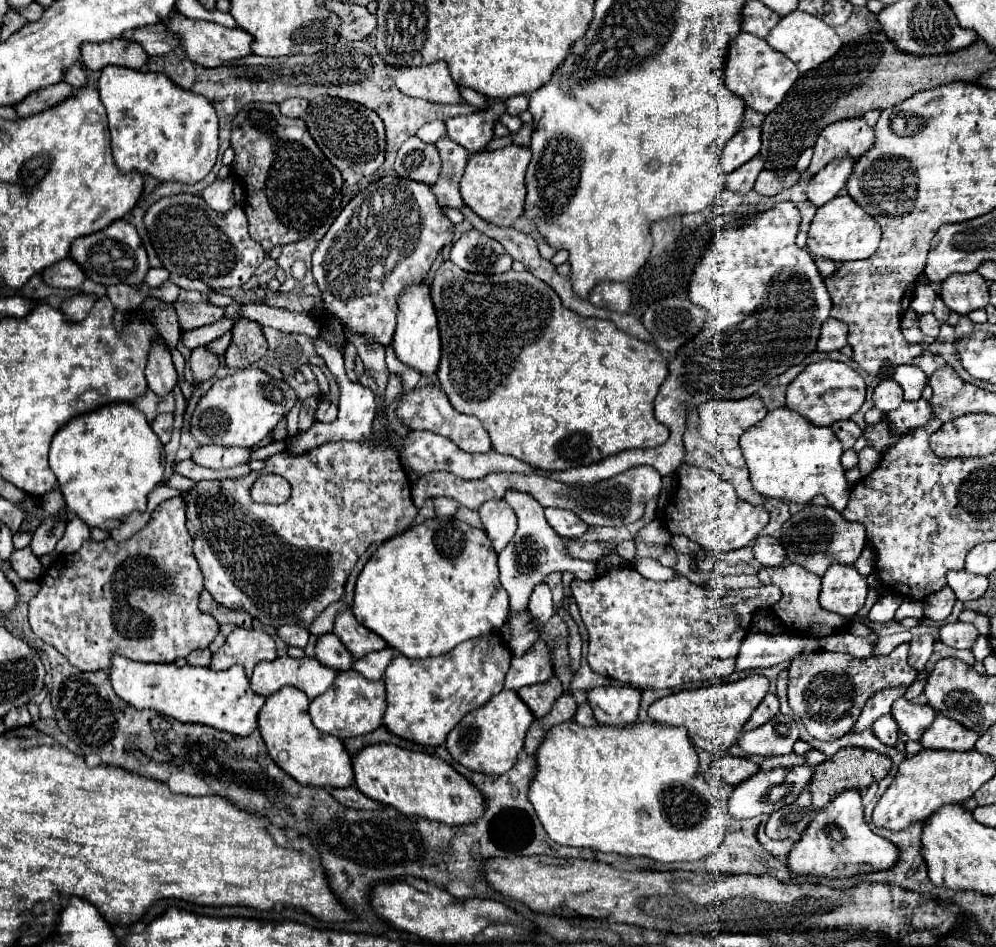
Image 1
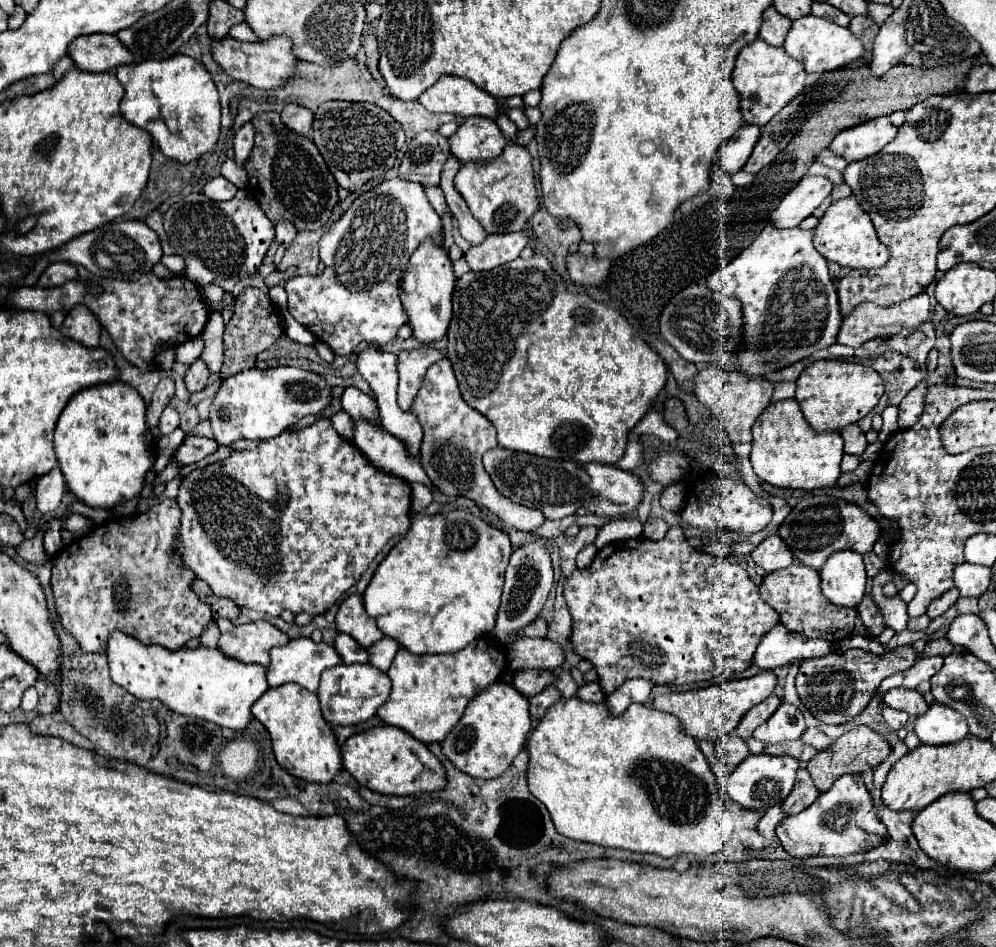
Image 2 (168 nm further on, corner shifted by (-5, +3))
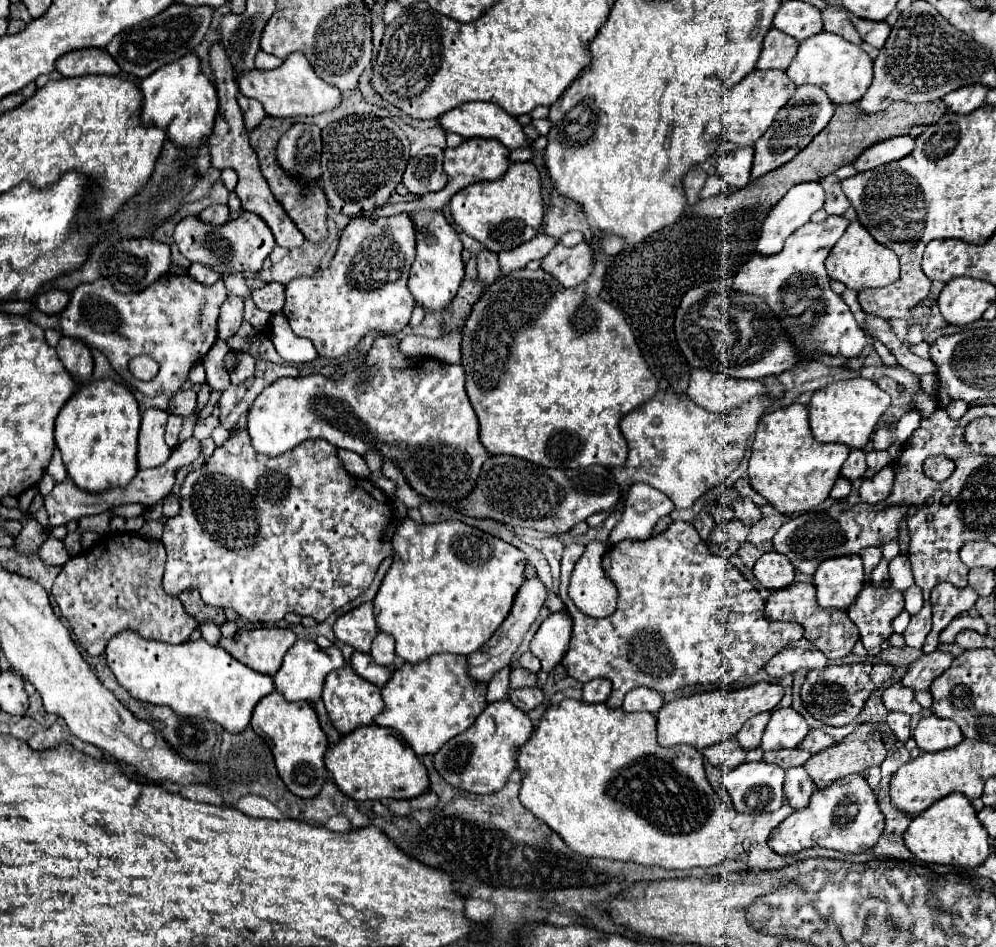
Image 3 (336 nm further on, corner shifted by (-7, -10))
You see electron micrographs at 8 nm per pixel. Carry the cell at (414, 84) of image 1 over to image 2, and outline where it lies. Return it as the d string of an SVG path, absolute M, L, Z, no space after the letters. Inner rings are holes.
M445 76L439 78L421 98L417 98L429 112L451 112L457 116L487 116L495 118L499 112L499 100L485 94L485 90L473 86L465 78Z

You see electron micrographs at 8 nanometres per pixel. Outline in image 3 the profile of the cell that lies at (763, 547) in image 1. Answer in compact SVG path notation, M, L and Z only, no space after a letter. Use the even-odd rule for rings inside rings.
M771 551L759 557L759 561L753 567L753 573L763 587L775 591L793 583L795 567L783 555L779 555L777 551Z

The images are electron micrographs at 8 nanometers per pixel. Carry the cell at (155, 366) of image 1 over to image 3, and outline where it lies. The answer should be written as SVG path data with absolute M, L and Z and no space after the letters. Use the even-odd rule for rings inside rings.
M147 409L143 413L139 429L139 451L137 451L139 469L159 467L169 459L171 449L163 441L167 417L169 415L161 409Z

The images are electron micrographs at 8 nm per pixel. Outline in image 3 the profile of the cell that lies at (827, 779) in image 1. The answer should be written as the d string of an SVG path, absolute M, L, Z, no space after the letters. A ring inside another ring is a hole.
M861 723L861 725L857 725L857 729L851 735L847 735L845 739L841 739L827 751L819 751L819 755L811 755L811 759L803 767L811 775L811 779L815 781L817 787L827 787L839 777L845 777L849 773L861 773L873 765L881 765L885 755L887 755L887 749L885 749L879 729L873 727L871 723Z

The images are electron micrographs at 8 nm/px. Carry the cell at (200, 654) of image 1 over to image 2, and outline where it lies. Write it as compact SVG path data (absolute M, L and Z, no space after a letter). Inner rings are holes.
M211 622L209 626L207 626L207 630L203 632L203 636L201 636L201 646L205 646L205 648L217 648L217 640L219 640L219 628L217 628L217 624L215 622Z

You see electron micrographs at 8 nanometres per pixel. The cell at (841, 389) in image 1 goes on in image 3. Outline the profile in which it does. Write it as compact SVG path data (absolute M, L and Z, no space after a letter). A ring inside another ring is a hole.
M849 379L831 383L819 391L809 401L809 421L813 437L821 443L845 443L853 449L863 449L869 441L881 415L887 411L891 397L879 389L871 379Z

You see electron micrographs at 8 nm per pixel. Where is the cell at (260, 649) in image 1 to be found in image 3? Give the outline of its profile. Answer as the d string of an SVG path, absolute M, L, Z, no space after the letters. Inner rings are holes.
M245 627L233 637L221 637L219 647L251 669L265 675L275 675L283 663L283 655L295 641L297 637L291 629Z

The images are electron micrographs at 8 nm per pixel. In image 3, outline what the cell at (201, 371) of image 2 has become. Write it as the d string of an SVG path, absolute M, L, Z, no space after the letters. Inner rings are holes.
M193 389L187 391L177 391L171 399L169 399L169 415L179 415L179 417L187 417L195 411L195 403L197 403L197 393Z

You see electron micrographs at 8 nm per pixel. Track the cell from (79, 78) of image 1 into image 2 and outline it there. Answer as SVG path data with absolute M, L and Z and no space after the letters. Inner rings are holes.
M63 56L63 58L55 64L55 68L53 68L53 76L55 76L57 80L61 80L63 74L67 74L67 72L73 70L73 68L75 68L75 62L71 62L69 56Z

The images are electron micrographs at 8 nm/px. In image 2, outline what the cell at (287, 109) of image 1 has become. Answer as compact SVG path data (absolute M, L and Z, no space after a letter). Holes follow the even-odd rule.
M287 104L281 112L281 122L285 122L285 126L289 126L293 132L299 132L303 136L311 136L313 112L305 106Z

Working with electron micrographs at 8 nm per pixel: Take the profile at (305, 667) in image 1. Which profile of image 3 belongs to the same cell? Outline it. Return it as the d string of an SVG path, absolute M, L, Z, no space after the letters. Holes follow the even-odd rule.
M297 641L285 655L281 669L275 673L275 689L285 695L287 701L317 701L323 691L323 683L329 671L335 671L345 665L345 659L337 645L321 649L315 641Z

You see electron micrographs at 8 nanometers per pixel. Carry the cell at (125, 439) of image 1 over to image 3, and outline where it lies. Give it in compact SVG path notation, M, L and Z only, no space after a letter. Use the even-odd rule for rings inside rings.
M97 379L81 385L55 419L55 443L63 453L63 463L75 485L91 493L125 487L137 473L139 425L141 409L125 385L113 379Z

